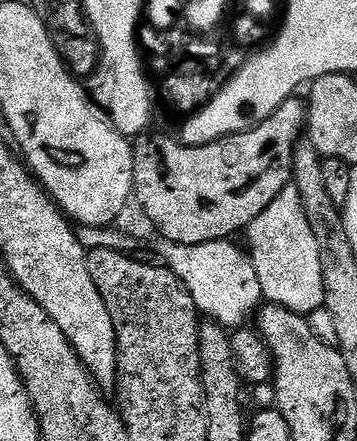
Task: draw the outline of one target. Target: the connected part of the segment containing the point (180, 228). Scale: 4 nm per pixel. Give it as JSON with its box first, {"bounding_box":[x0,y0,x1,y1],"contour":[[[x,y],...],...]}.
{"bounding_box":[133,95,307,245],"contour":[[[296,95],[285,103],[281,103],[281,107],[277,107],[277,111],[273,111],[273,115],[269,115],[269,119],[265,119],[257,127],[253,127],[244,133],[234,133],[228,137],[222,137],[221,140],[208,145],[185,145],[182,140],[175,138],[174,141],[171,137],[140,136],[133,145],[135,151],[135,187],[133,193],[144,204],[144,209],[148,213],[149,219],[155,224],[160,238],[178,245],[200,245],[210,241],[225,241],[234,238],[236,236],[234,233],[242,234],[247,226],[253,223],[253,219],[257,219],[257,215],[261,215],[261,211],[265,211],[265,207],[269,207],[269,203],[273,203],[273,199],[277,199],[277,195],[281,195],[283,188],[292,184],[293,174],[291,168],[293,167],[295,146],[300,144],[301,138],[304,136],[306,123],[307,107],[304,98]]]}

